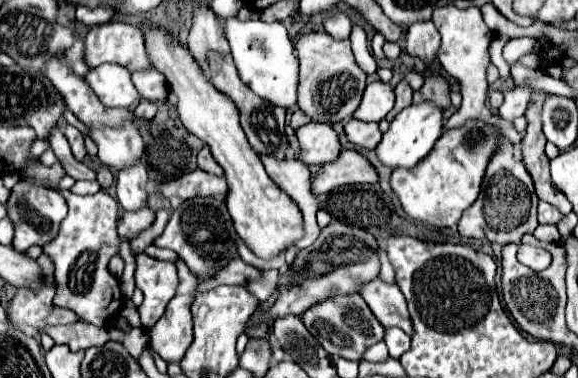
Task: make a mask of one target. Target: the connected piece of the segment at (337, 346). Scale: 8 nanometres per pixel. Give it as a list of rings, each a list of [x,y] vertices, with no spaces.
[[[360,295],[352,297],[332,297],[332,301],[324,301],[320,305],[314,305],[304,315],[300,315],[306,329],[314,335],[314,339],[324,347],[328,355],[336,355],[350,361],[360,361],[364,351],[382,341],[386,329],[376,321],[370,307],[364,303]]]

